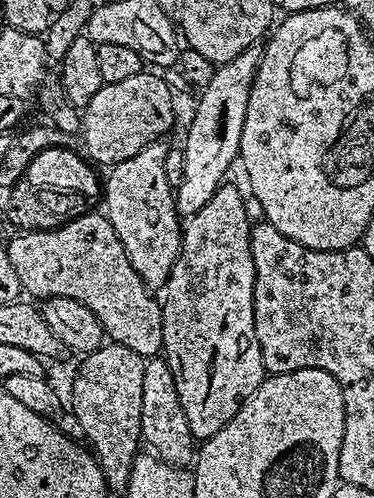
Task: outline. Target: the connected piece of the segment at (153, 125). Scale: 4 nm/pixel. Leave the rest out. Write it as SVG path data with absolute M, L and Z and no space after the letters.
M142 72L138 76L129 76L127 80L109 82L98 92L94 100L82 110L82 146L87 157L93 163L101 162L104 168L111 168L117 162L129 160L130 156L140 152L156 139L163 139L172 126L172 90L156 74Z

